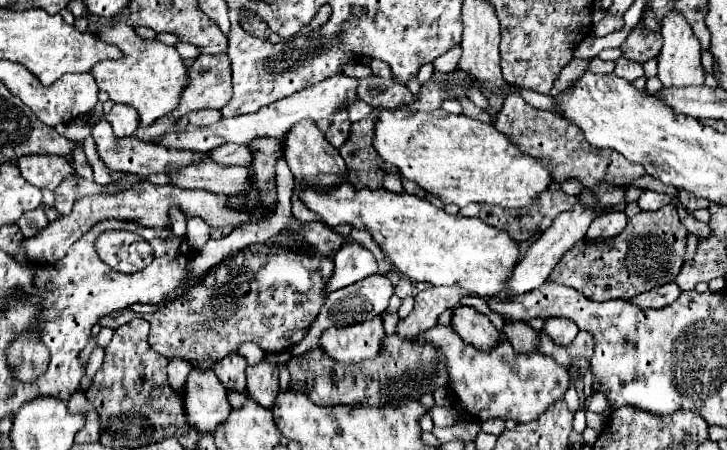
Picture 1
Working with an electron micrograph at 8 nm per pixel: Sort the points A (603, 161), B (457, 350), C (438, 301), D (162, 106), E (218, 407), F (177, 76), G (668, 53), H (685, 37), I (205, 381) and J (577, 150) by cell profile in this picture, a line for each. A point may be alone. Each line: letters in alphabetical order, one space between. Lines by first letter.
A J
B
C
D F
E I
G H

